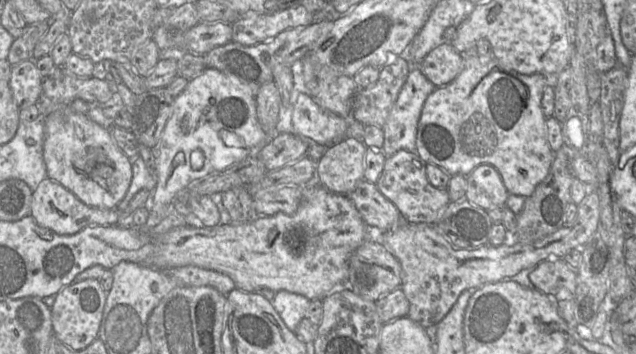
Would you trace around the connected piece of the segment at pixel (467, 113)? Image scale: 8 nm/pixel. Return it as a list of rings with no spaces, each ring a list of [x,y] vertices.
[[[476,49],[461,54],[464,64],[460,74],[449,84],[437,87],[424,103],[417,127],[416,153],[423,161],[442,168],[450,176],[467,176],[479,165],[491,165],[500,174],[509,194],[527,198],[546,178],[554,159],[555,153],[547,140],[541,100],[544,87],[557,85],[557,76],[522,75],[502,66],[496,58],[482,63]]]

